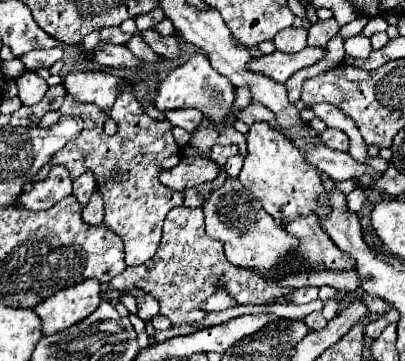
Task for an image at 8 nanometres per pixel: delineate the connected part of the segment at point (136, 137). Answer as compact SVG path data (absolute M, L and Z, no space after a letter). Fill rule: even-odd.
M131 90L121 92L117 100L119 102L115 102L111 110L121 110L121 120L117 122L119 126L117 134L111 138L103 132L107 114L103 114L101 108L97 108L95 104L79 102L71 94L67 94L61 110L71 110L71 116L73 114L81 116L85 128L71 144L67 144L67 148L55 152L51 164L65 166L73 180L83 172L95 174L95 182L104 201L103 224L123 240L125 262L129 266L137 266L137 264L145 264L147 260L151 260L151 256L155 256L161 242L161 228L167 212L183 204L183 192L169 190L159 180L161 170L171 170L181 162L183 150L177 146L173 138L171 132L173 126L167 120L165 122L151 120L143 112L139 100L135 98L135 92ZM119 168L121 168L121 176L115 176ZM131 184L133 184L133 194L129 192Z

